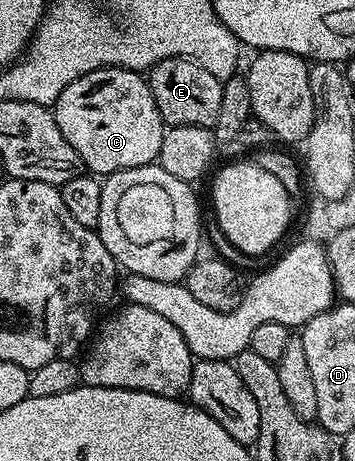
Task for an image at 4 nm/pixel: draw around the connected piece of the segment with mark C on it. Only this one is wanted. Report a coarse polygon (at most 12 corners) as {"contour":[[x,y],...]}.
{"contour":[[103,66],[53,107],[92,175],[152,165],[150,81]]}

